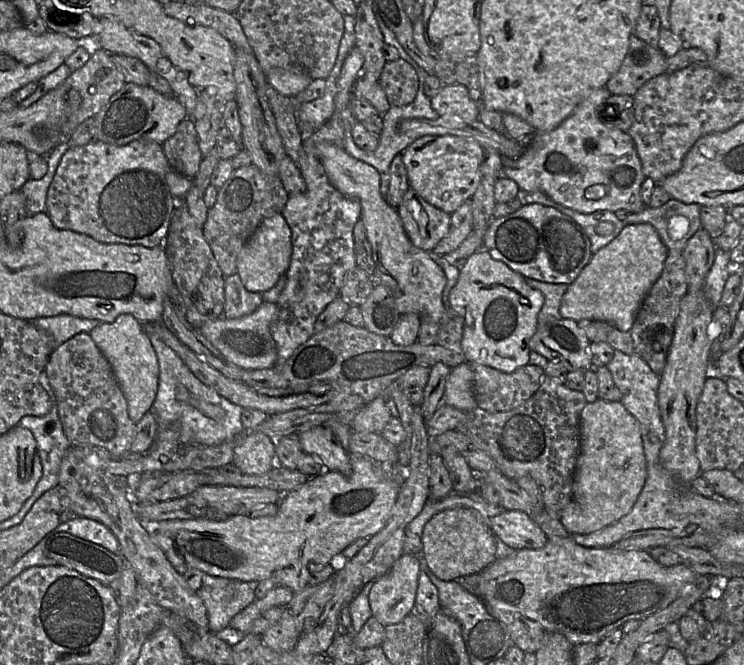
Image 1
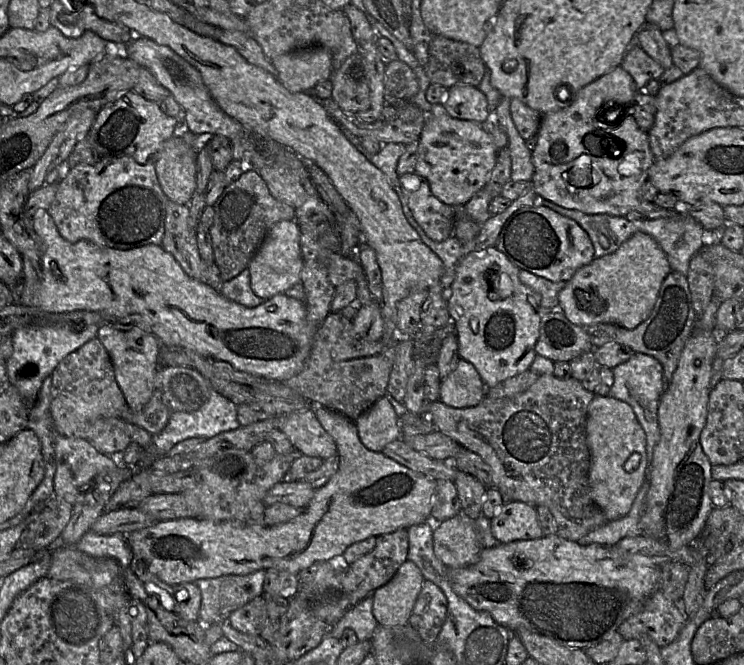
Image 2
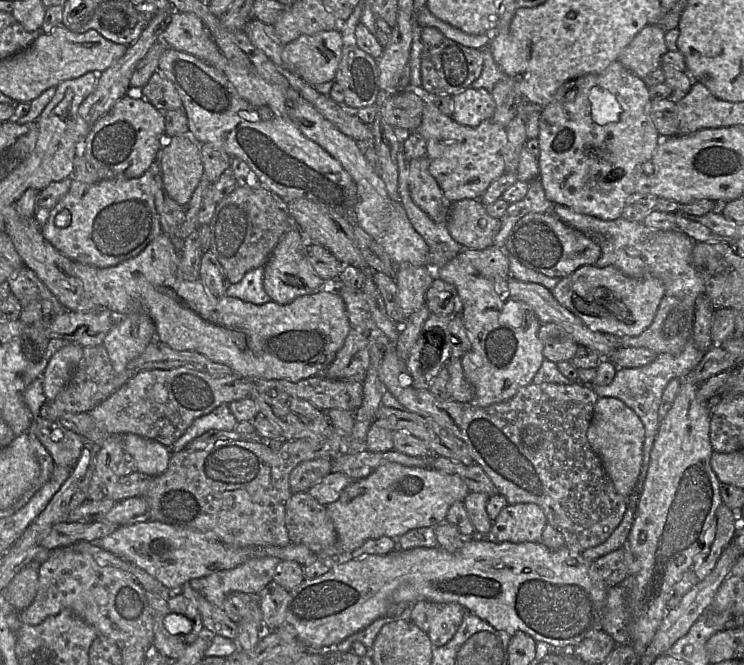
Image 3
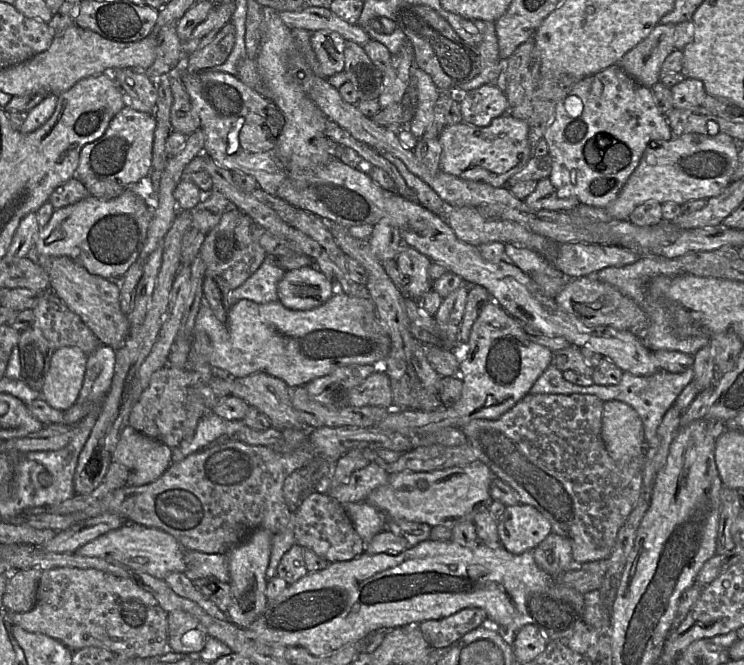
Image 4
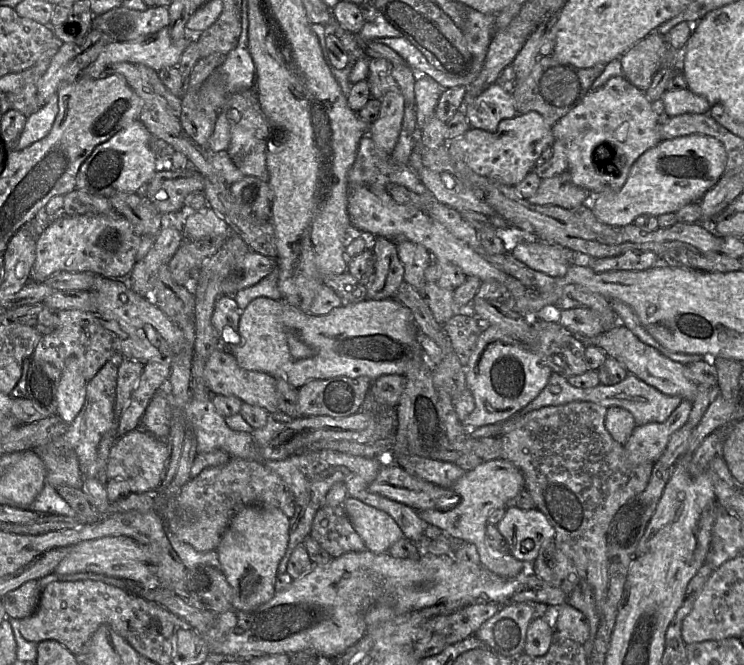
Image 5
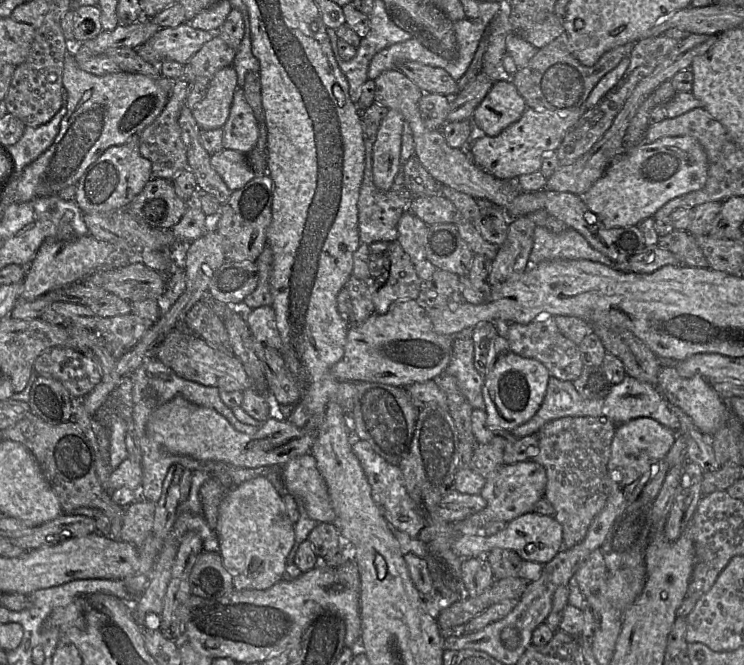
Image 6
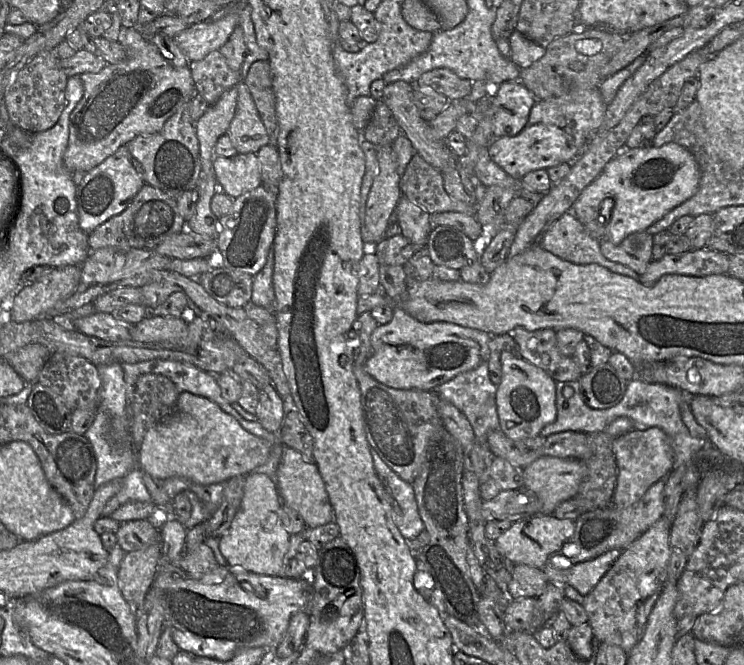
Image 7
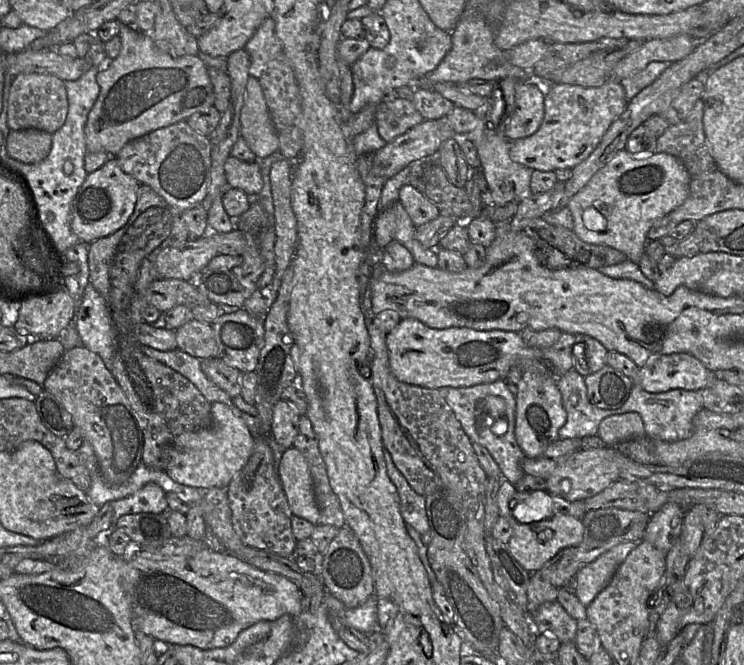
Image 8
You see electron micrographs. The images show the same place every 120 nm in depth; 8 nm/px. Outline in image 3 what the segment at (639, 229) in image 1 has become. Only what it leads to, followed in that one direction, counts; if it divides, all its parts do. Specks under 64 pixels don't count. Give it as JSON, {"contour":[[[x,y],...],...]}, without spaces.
{"contour":[[[596,265],[579,267],[561,278],[551,291],[559,304],[580,318],[592,331],[627,336],[638,336],[651,325],[665,295],[664,285],[657,278],[633,278],[614,266],[599,268]]]}

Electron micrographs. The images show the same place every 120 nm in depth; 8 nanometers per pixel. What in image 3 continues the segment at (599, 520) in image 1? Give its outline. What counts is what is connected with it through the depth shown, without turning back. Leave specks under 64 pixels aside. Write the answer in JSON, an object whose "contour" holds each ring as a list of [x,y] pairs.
{"contour":[[[599,397],[587,430],[587,439],[601,459],[616,491],[629,497],[635,489],[642,469],[645,429],[641,419],[621,400],[615,397]]]}

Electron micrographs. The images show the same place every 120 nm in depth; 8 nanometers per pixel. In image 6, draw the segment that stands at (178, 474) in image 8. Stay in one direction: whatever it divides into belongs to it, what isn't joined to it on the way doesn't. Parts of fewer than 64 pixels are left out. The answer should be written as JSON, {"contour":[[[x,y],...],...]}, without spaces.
{"contour":[[[176,396],[157,409],[146,424],[146,431],[169,453],[244,468],[283,467],[291,459],[309,453],[316,439],[315,432],[299,428],[287,419],[268,418],[256,433],[242,433],[216,410],[196,405],[183,396]]]}

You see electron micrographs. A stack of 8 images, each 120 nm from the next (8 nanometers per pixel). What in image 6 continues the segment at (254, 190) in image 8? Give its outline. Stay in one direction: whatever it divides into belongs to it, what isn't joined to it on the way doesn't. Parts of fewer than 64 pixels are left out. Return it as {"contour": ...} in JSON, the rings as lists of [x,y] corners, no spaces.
{"contour":[[[231,149],[212,155],[211,165],[232,192],[245,186],[257,175],[248,162],[247,154]]]}

